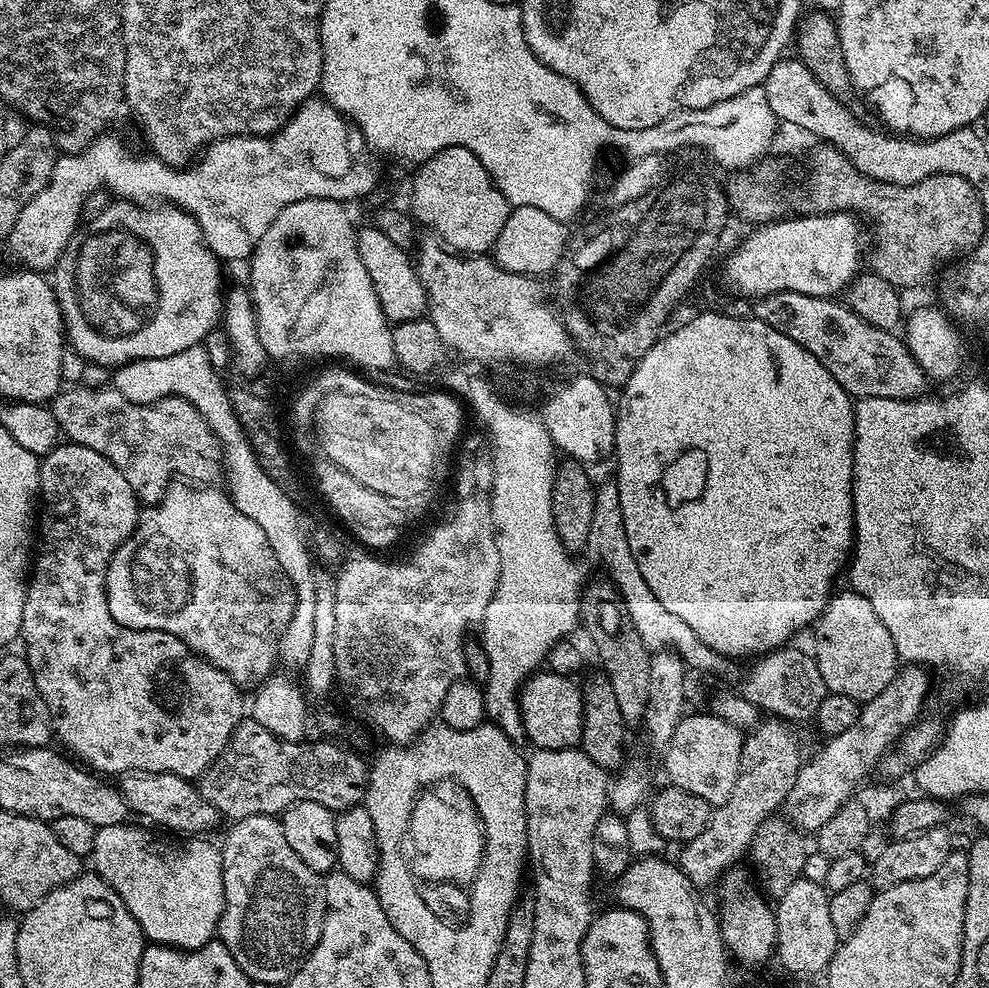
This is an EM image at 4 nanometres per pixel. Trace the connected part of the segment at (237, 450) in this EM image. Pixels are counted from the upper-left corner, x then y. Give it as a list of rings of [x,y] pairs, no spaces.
[[[202,344],[167,355],[166,358],[131,360],[119,365],[112,374],[112,386],[124,398],[135,404],[155,404],[164,397],[180,397],[190,401],[209,420],[212,432],[224,445],[235,464],[257,464],[256,454],[246,432],[239,422],[235,407],[226,394],[221,375],[210,362],[210,356]]]

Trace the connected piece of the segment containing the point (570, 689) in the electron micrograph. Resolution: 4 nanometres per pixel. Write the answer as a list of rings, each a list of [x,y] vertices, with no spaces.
[[[551,670],[529,675],[519,689],[520,722],[536,748],[574,748],[584,730],[584,694],[575,679]]]

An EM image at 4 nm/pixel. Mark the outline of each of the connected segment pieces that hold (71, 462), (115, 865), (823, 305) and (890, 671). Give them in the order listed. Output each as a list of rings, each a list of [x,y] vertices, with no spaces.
[[[60,442],[40,461],[39,499],[42,501],[42,515],[38,520],[38,551],[35,553],[34,563],[30,568],[28,597],[24,603],[22,640],[28,643],[26,659],[34,674],[34,680],[38,682],[38,690],[48,704],[49,712],[54,717],[55,731],[81,756],[79,759],[85,765],[91,766],[97,773],[107,774],[109,777],[113,776],[112,778],[119,778],[129,772],[169,772],[170,774],[178,774],[183,780],[190,781],[203,777],[204,773],[215,764],[216,759],[224,753],[224,747],[230,742],[234,730],[245,715],[246,700],[244,702],[243,698],[240,697],[241,689],[227,672],[215,668],[213,664],[204,662],[201,663],[201,668],[196,672],[196,704],[184,704],[181,708],[176,708],[176,696],[172,693],[171,684],[172,671],[187,656],[190,656],[188,645],[183,644],[174,634],[143,632],[137,628],[127,628],[119,624],[110,614],[108,609],[108,567],[116,549],[133,535],[132,530],[135,528],[136,518],[140,514],[140,504],[136,501],[138,499],[136,489],[132,488],[128,479],[122,474],[122,470],[118,470],[109,460],[102,458],[102,454],[98,454],[98,450],[90,450],[81,444]]]
[[[133,822],[102,826],[96,829],[94,850],[90,857],[96,863],[95,875],[105,880],[120,895],[122,902],[134,914],[138,926],[153,944],[169,948],[191,950],[213,943],[224,913],[224,854],[208,838],[188,838],[185,844],[163,840],[151,832],[153,829],[139,828]]]
[[[775,292],[751,301],[751,315],[766,322],[774,330],[786,334],[798,346],[810,350],[826,370],[842,386],[849,397],[920,398],[930,380],[908,352],[899,335],[863,320],[847,303],[827,296],[811,296],[797,292]]]
[[[853,590],[839,592],[829,596],[820,616],[814,621],[814,661],[829,693],[837,692],[858,702],[867,702],[890,686],[898,671],[898,657],[886,626],[874,614],[870,602]]]

